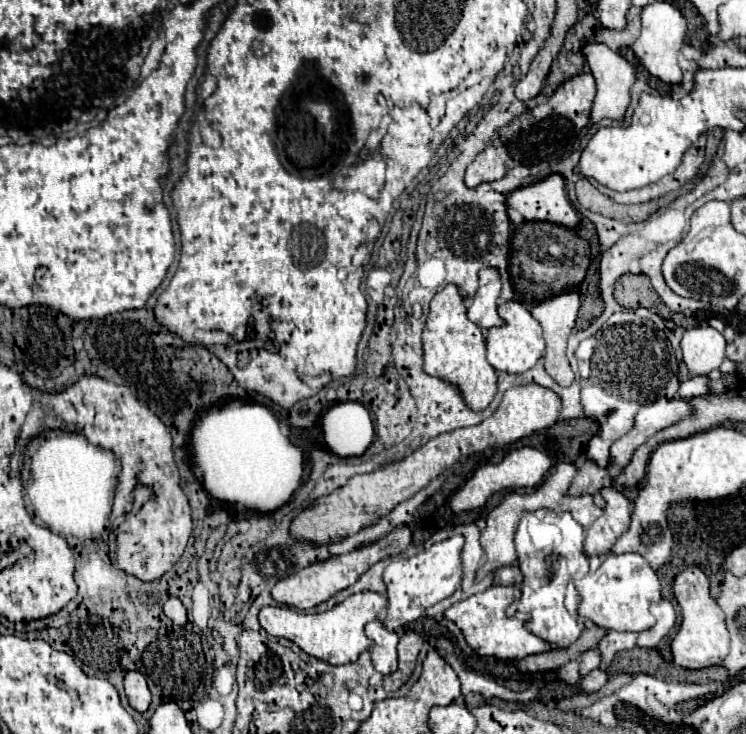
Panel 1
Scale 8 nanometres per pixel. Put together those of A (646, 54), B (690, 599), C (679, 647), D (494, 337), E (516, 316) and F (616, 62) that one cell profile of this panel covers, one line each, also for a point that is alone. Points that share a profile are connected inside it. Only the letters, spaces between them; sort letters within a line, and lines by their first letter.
A
B C
D E
F

